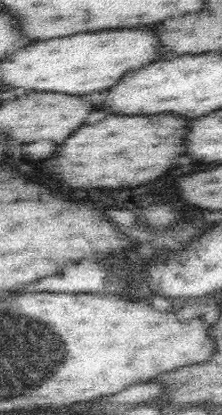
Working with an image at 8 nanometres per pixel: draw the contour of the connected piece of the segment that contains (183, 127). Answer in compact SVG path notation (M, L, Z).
M172 112L157 114L138 114L138 117L125 117L124 115L108 114L102 121L86 124L78 129L78 133L70 135L70 139L62 145L62 149L44 163L44 173L50 175L56 183L70 189L86 189L86 187L138 187L142 183L150 183L150 179L162 177L166 171L174 169L176 159L184 153L186 135L190 131L190 123L194 119L181 117Z

